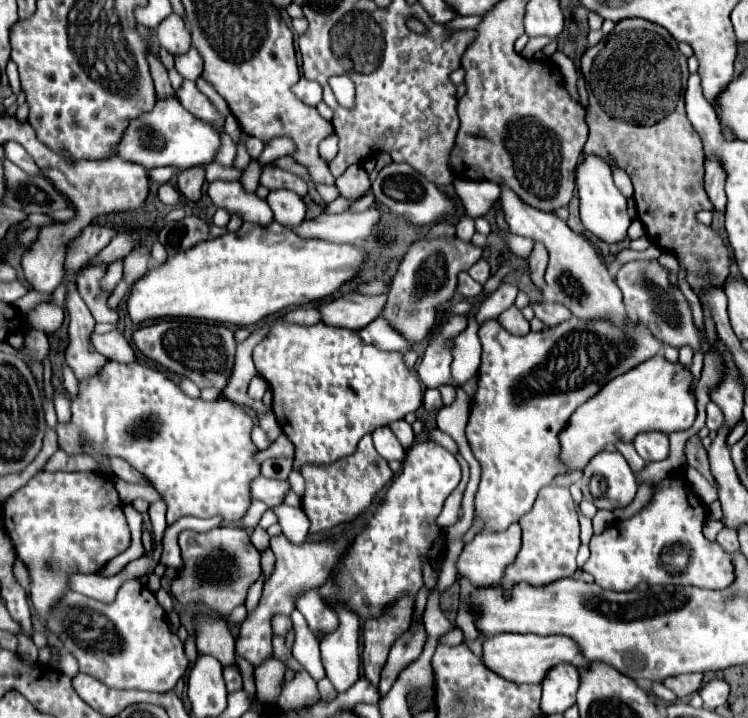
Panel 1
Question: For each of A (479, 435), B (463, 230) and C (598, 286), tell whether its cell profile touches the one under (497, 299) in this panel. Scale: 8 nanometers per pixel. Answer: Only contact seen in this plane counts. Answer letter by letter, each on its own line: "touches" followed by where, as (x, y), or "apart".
A: touches (488, 318)
B: apart
C: apart

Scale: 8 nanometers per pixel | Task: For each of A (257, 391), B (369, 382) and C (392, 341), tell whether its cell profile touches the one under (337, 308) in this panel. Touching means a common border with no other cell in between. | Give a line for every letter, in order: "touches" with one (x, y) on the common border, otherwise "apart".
A: apart
B: touches (339, 326)
C: touches (369, 322)

